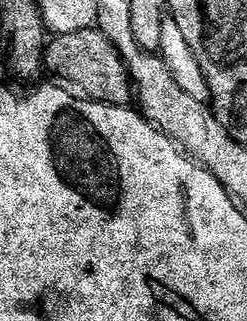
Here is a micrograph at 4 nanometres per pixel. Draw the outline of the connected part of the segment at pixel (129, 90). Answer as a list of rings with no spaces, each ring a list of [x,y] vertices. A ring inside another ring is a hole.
[[[97,28],[76,30],[76,34],[54,36],[47,43],[45,67],[58,76],[63,76],[67,85],[73,86],[85,99],[117,108],[129,108],[135,103],[136,89],[126,64],[120,58],[116,46]]]

